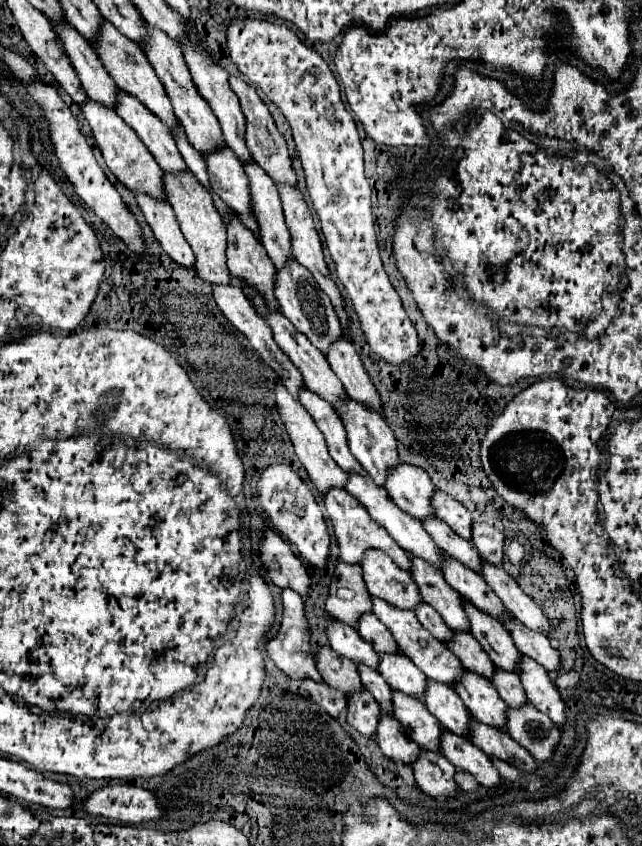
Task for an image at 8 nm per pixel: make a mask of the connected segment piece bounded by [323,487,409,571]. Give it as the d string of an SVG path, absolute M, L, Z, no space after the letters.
M333 487L331 491L327 491L323 495L323 501L325 501L325 507L327 507L327 513L329 513L329 519L333 523L333 531L335 531L335 537L337 537L337 543L339 543L339 551L341 551L341 559L345 563L361 563L363 559L363 553L365 549L369 547L375 547L375 549L383 549L387 551L387 555L405 571L409 571L409 559L405 555L405 551L389 537L389 533L385 533L385 529L373 521L369 517L369 513L365 511L365 507L359 505L359 501L355 501L345 489L337 489Z

